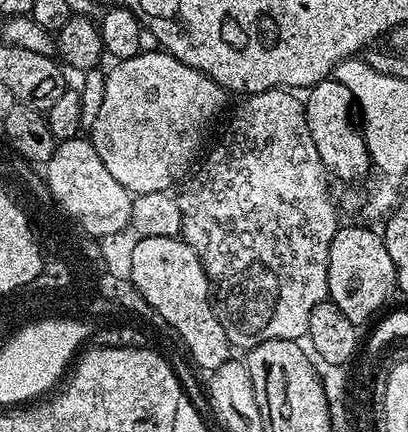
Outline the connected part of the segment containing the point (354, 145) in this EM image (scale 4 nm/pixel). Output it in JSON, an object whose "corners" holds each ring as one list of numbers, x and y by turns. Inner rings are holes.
{"corners":[[334,77,322,79,320,83,310,88,305,95,309,133,313,133,313,141,317,145,317,153,321,157,324,167,332,176,337,175,345,182,363,179,372,174,373,164,367,152,367,142,363,140,363,132,351,120,353,115,353,100,349,89,341,85]]}

